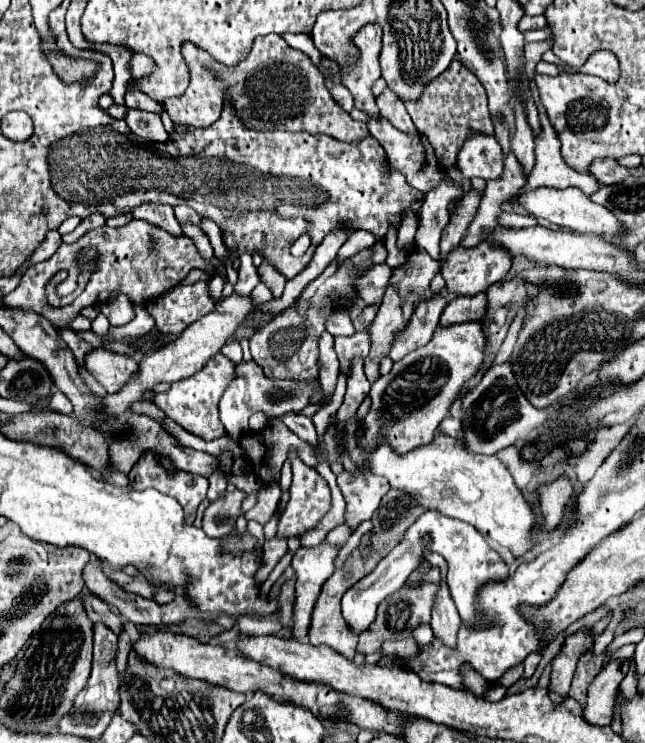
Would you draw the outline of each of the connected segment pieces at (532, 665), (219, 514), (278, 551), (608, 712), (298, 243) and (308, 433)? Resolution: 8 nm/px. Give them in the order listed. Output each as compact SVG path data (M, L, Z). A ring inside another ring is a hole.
M538 653L528 655L526 661L524 661L524 675L522 675L522 679L530 679L534 675L534 671L536 671L538 663L540 663L540 655Z
M244 491L224 493L222 499L210 503L202 519L202 531L208 537L226 537L232 533L236 519L242 515L242 501L246 499Z
M277 537L264 543L262 547L262 551L264 551L264 567L256 575L260 581L266 581L266 577L270 575L274 565L280 561L280 557L286 553L286 549L288 549L286 541Z
M610 661L602 667L602 671L592 679L588 687L588 699L582 707L582 715L590 725L606 727L612 723L614 713L614 697L620 681L628 671L628 661Z
M302 235L300 239L296 239L296 241L294 241L294 245L290 247L290 253L292 253L294 257L302 257L302 255L306 253L306 249L308 249L310 245L311 245L310 237L308 237L308 235Z
M286 413L286 415L282 417L282 421L284 421L284 425L286 425L292 433L296 433L300 439L308 441L312 446L318 444L317 433L310 417L304 417L304 415L298 415L298 413Z

